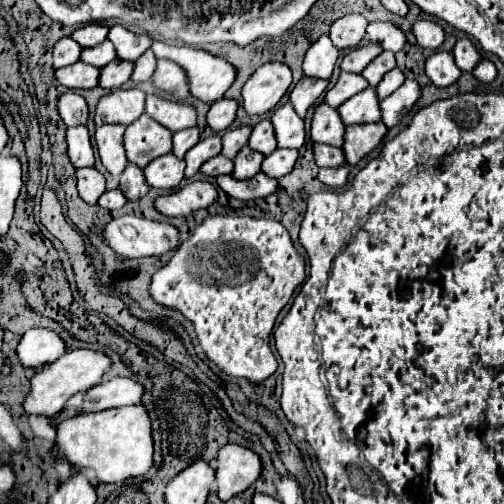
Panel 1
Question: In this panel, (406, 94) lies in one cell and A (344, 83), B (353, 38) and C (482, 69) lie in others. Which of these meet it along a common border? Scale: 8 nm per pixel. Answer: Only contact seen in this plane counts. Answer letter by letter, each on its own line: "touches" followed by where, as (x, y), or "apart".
A: apart
B: apart
C: apart

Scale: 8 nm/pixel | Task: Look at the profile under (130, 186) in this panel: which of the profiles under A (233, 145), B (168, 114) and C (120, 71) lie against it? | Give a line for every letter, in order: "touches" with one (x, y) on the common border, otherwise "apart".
A: apart
B: apart
C: apart

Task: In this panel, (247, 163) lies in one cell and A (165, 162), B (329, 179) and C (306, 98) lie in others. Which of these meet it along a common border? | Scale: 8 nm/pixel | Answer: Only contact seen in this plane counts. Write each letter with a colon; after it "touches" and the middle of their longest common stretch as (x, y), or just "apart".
A: apart
B: apart
C: apart

